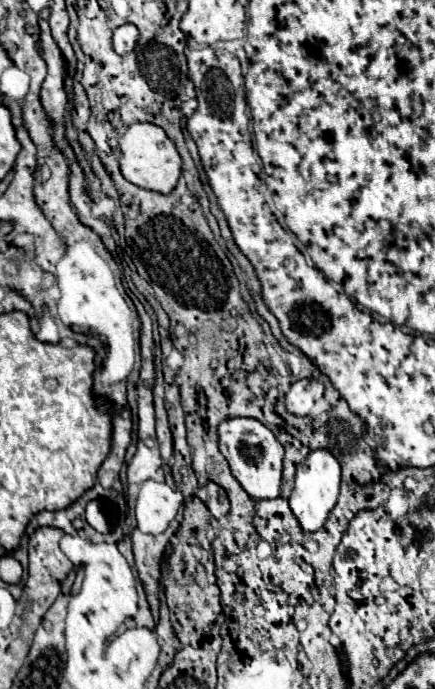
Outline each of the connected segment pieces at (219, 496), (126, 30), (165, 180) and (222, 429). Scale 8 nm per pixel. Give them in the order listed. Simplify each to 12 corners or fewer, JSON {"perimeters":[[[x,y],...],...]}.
{"perimeters":[[[214,482],[206,488],[206,506],[216,520],[230,510],[226,490]],[[122,24],[114,30],[112,42],[118,54],[130,52],[138,40],[134,24]],[[134,122],[120,136],[120,172],[170,194],[182,160],[160,126]],[[226,418],[218,448],[256,500],[278,496],[284,448],[256,418]]]}

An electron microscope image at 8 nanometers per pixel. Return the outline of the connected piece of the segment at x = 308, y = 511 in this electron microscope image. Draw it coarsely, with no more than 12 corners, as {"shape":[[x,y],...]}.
{"shape":[[310,452],[296,470],[290,510],[304,532],[336,506],[340,464]]}

